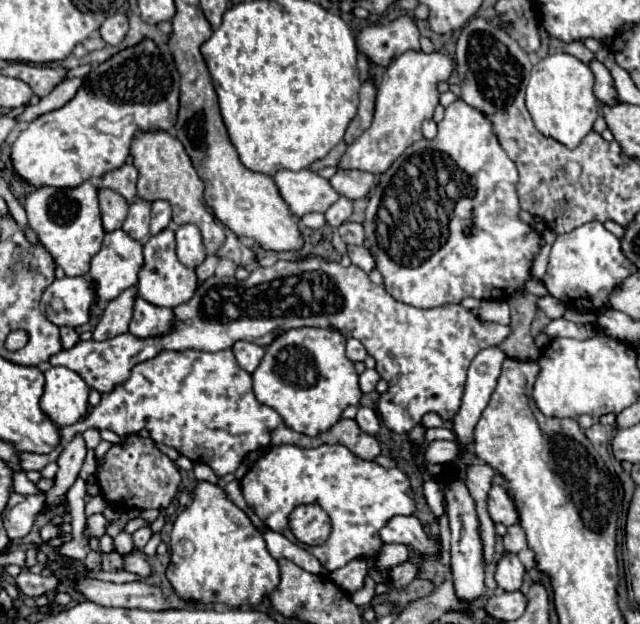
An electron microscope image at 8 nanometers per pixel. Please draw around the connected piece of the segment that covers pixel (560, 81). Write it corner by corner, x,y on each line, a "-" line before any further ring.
553,53
541,59
533,71
527,87
527,109
535,121
535,127
545,135
553,137
569,149
575,149
583,137
593,129
599,115
599,103
593,95
593,71
569,53

